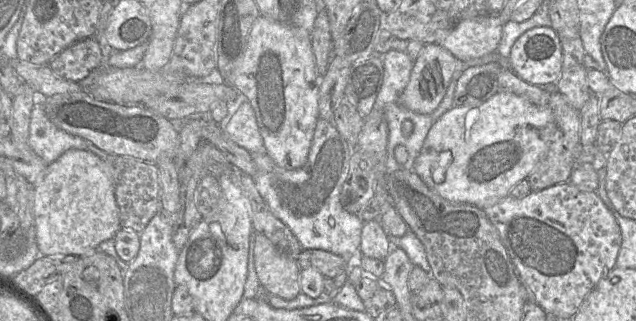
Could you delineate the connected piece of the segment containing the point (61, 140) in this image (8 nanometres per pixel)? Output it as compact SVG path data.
M39 97L31 111L28 144L47 165L70 149L91 151L102 160L108 155L90 141L67 133L52 123L46 114L43 99Z

